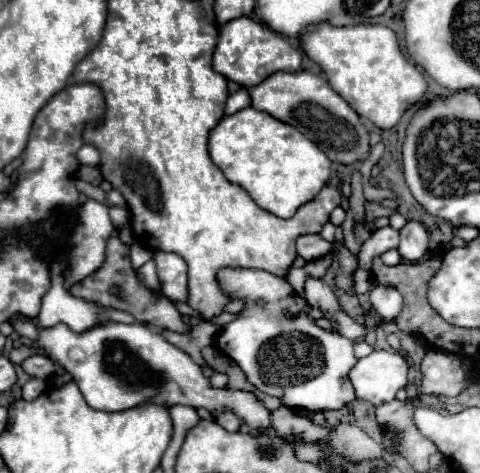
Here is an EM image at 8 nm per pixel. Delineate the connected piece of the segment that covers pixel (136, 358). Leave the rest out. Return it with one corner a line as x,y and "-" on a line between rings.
112,322
82,334
64,328
64,324
56,324
56,328
40,332
38,346
72,374
86,404
94,410
122,412
144,404
158,404
164,408
182,404
196,410
206,408
212,416
232,412
252,430
264,432
272,428
270,410
256,394
246,390
214,388
202,368
186,352
172,346
160,332
154,332
144,324

